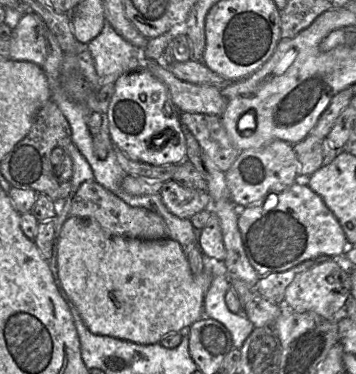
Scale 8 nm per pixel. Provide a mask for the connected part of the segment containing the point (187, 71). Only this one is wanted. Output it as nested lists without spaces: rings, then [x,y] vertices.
[[[201,61],[173,62],[166,66],[174,76],[185,82],[212,85],[220,90],[232,83],[232,81],[212,72]]]

